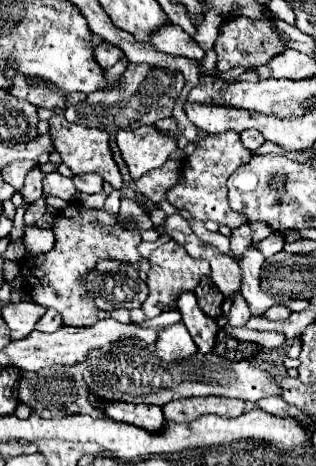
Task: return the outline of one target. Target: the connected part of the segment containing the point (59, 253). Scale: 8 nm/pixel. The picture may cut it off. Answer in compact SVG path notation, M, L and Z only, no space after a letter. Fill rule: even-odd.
M121 200L121 210L117 216L109 216L103 210L87 210L79 202L73 202L69 210L63 210L53 222L53 232L55 232L55 248L47 254L27 254L23 260L31 262L33 266L21 266L21 276L25 280L25 288L29 290L31 298L45 306L53 308L63 316L63 322L69 326L91 326L103 318L115 318L117 322L131 322L129 312L125 308L117 308L111 312L99 310L93 304L93 298L85 290L85 276L95 272L97 260L121 260L121 262L131 262L135 264L141 254L137 252L137 244L141 242L139 232L145 228L153 228L145 208L141 208L135 200ZM135 220L137 228L127 230L125 222Z

